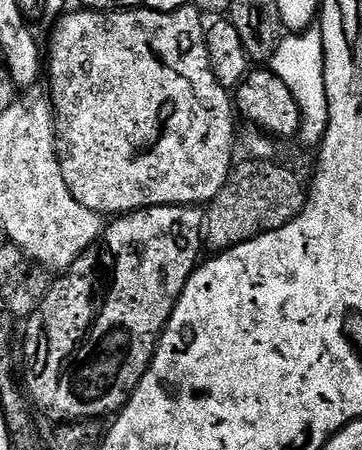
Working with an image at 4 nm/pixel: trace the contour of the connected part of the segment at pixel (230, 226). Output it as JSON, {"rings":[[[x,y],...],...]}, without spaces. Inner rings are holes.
{"rings":[[[251,161],[248,167],[243,167],[234,172],[227,184],[221,189],[221,193],[213,201],[210,211],[205,217],[205,243],[208,248],[215,247],[216,252],[227,250],[228,247],[236,247],[250,239],[256,239],[258,235],[264,235],[270,231],[281,229],[287,223],[292,223],[296,217],[302,214],[304,207],[309,202],[309,191],[303,183],[287,167],[278,167],[275,161]]]}

